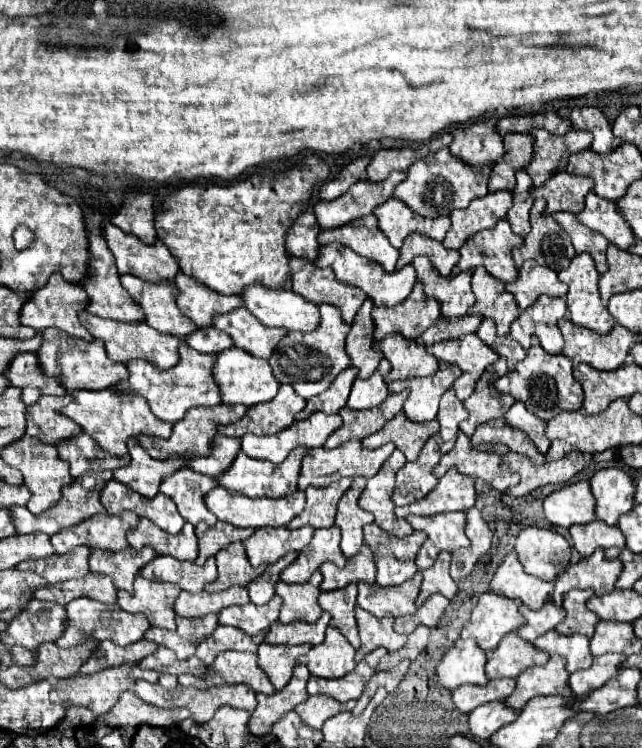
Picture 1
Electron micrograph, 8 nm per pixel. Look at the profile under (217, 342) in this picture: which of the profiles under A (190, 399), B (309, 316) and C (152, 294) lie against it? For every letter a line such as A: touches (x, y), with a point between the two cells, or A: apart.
A: touches (197, 350)
B: apart
C: touches (190, 333)

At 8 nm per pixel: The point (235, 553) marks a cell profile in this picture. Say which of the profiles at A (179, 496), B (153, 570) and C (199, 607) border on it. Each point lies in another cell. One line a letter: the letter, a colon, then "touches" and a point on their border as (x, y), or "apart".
A: apart
B: touches (216, 575)
C: touches (224, 589)

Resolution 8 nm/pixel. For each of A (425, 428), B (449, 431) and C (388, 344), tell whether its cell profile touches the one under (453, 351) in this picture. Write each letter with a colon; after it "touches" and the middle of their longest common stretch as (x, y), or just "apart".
A: apart
B: touches (456, 395)
C: touches (433, 356)

